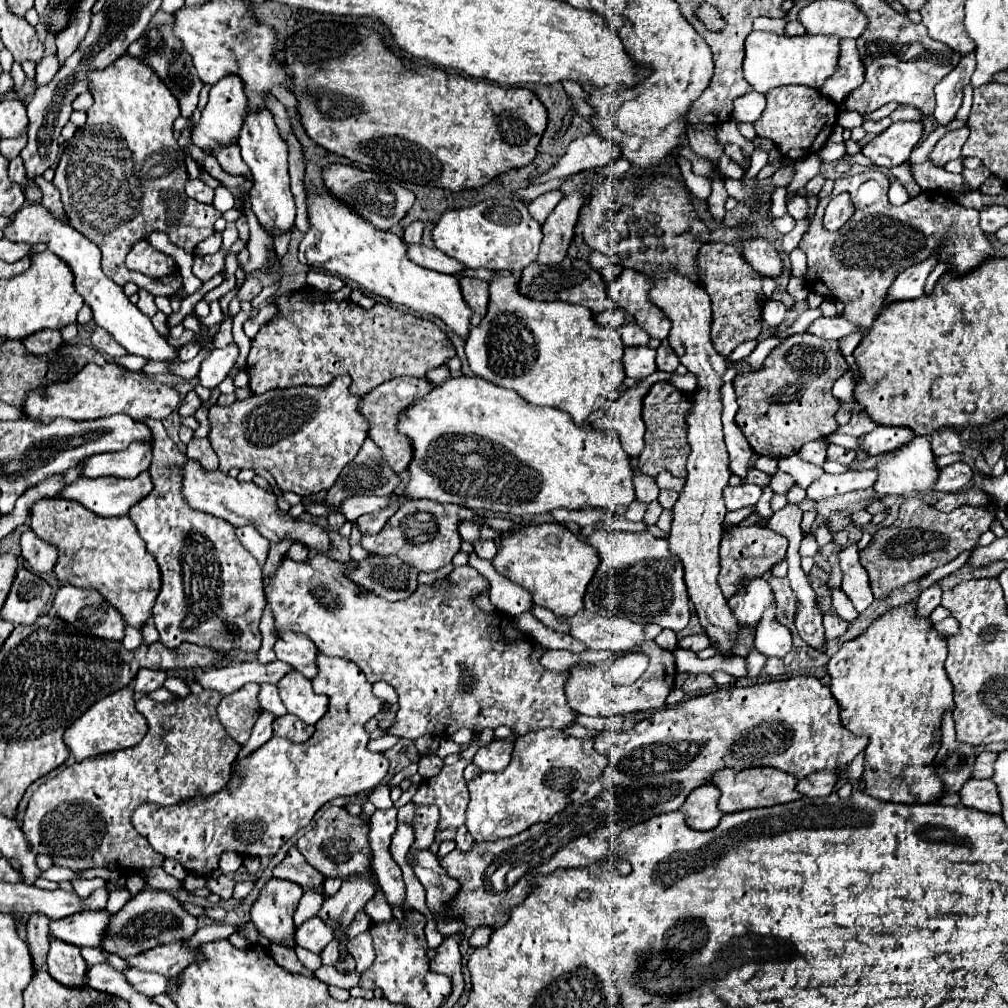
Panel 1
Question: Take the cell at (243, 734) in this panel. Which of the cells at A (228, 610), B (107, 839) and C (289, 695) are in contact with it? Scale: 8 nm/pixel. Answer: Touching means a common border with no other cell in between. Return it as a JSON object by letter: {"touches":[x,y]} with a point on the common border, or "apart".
{"A":"apart","B":{"touches":[224,725]},"C":"apart"}

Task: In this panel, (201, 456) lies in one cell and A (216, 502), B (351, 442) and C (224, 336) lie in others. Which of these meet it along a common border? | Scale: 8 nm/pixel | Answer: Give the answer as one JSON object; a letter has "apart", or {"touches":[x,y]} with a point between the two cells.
{"A":{"touches":[201,466]},"B":{"touches":[214,451]},"C":"apart"}

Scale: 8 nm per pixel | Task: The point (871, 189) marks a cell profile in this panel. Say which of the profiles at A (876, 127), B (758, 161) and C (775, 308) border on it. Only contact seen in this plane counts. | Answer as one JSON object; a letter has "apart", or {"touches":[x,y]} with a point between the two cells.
{"A":"apart","B":"apart","C":"apart"}

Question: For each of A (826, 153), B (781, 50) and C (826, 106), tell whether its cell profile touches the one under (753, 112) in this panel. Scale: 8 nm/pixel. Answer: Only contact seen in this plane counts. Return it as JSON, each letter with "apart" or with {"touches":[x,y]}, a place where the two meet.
{"A":"apart","B":{"touches":[759,92]},"C":{"touches":[764,108]}}

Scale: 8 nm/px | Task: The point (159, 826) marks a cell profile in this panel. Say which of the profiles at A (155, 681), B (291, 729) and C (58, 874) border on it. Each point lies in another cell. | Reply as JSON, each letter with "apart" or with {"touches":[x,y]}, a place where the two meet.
{"A":"apart","B":{"touches":[295,742]},"C":"apart"}

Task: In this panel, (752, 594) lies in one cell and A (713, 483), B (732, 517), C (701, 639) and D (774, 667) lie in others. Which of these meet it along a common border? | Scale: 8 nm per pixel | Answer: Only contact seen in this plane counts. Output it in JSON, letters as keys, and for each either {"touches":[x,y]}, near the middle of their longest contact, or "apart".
{"A":{"touches":[733,614]},"B":"apart","C":"apart","D":"apart"}

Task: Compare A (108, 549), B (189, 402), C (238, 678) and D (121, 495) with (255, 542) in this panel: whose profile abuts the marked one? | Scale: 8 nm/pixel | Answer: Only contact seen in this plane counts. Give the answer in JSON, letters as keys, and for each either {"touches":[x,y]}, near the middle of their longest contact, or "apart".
{"A":"apart","B":"apart","C":"apart","D":"apart"}

